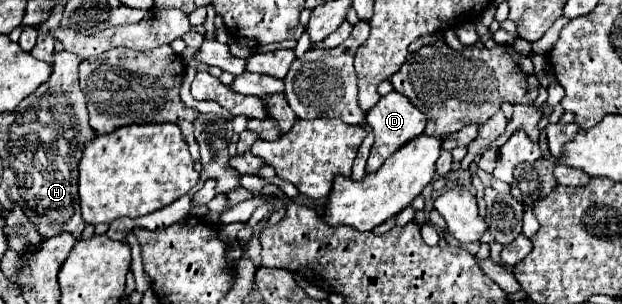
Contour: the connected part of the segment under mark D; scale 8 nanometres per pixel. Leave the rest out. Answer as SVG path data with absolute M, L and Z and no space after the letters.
M392 91L384 97L380 97L380 101L368 111L366 115L368 119L368 125L372 127L374 135L376 135L376 141L372 145L372 151L370 151L370 157L368 157L368 163L366 163L366 171L368 173L374 173L382 167L382 163L392 155L396 153L396 149L400 149L402 145L406 145L408 141L416 139L420 133L424 133L424 127L426 127L426 117L424 113L420 113L404 95Z

